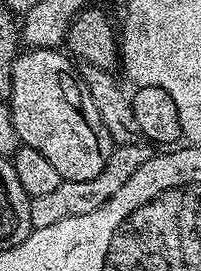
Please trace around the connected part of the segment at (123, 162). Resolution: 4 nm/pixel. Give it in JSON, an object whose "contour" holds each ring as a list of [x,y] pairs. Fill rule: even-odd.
{"contour":[[[147,143],[115,145],[109,155],[109,163],[105,163],[105,171],[101,171],[101,175],[80,181],[63,180],[61,187],[56,187],[51,193],[31,198],[29,219],[32,229],[50,227],[52,223],[61,223],[61,219],[73,219],[73,215],[89,215],[89,211],[97,211],[97,207],[113,199],[113,195],[117,195],[117,191],[125,187],[125,182],[133,176],[137,167],[145,167],[145,163],[149,163],[152,155],[152,146]]]}

